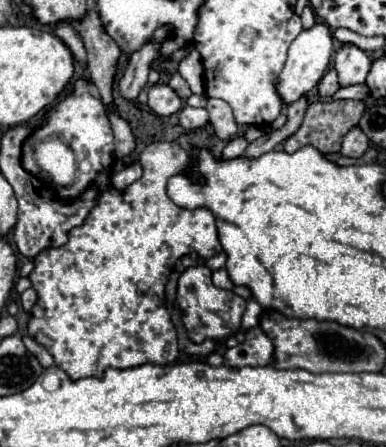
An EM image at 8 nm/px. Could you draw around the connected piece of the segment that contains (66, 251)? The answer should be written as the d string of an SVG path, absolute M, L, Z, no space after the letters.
M152 142L138 158L144 168L140 180L126 190L106 190L96 206L90 210L82 226L68 232L68 242L60 248L42 250L30 272L32 288L38 294L30 310L28 334L44 346L58 368L72 380L86 376L102 376L106 368L134 368L142 364L172 364L178 358L176 330L164 306L164 286L180 256L198 252L202 258L212 258L222 252L216 232L216 220L210 210L178 208L166 196L166 182L170 176L188 172L190 158L178 142Z

